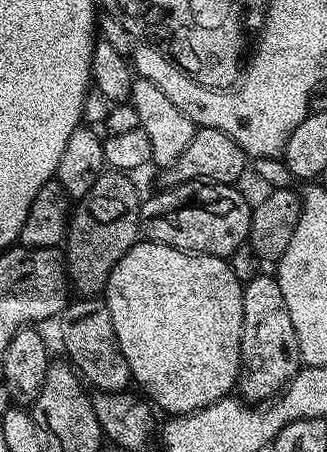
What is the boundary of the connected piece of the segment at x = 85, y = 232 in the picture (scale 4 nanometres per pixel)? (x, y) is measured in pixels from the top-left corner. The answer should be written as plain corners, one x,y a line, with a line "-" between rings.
103,171
91,189
73,206
64,242
64,268
68,285
78,295
98,295
105,290
111,271
140,237
140,196
129,172

